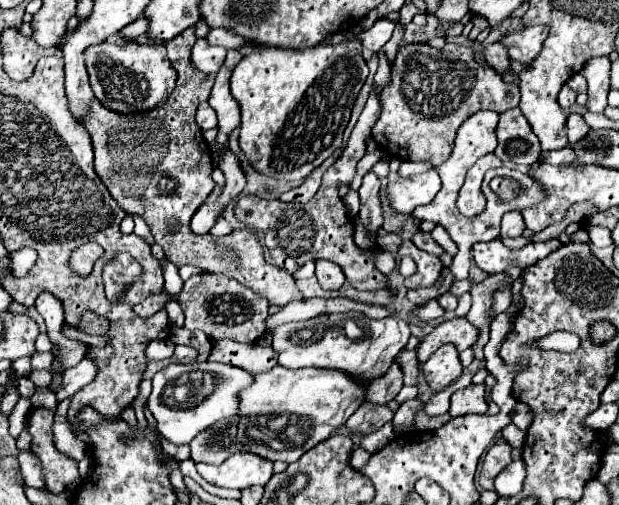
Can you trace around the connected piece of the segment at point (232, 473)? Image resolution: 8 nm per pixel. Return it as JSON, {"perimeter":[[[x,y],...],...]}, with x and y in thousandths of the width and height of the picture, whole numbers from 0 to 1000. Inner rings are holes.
{"perimeter":[[[378,897],[352,925],[317,917],[317,933],[349,964],[397,968],[433,956],[439,945],[439,913],[423,913],[410,897]]]}

